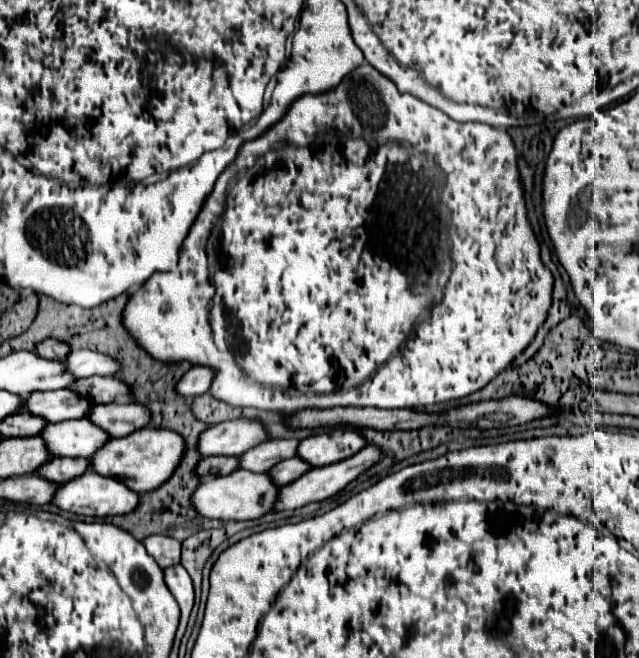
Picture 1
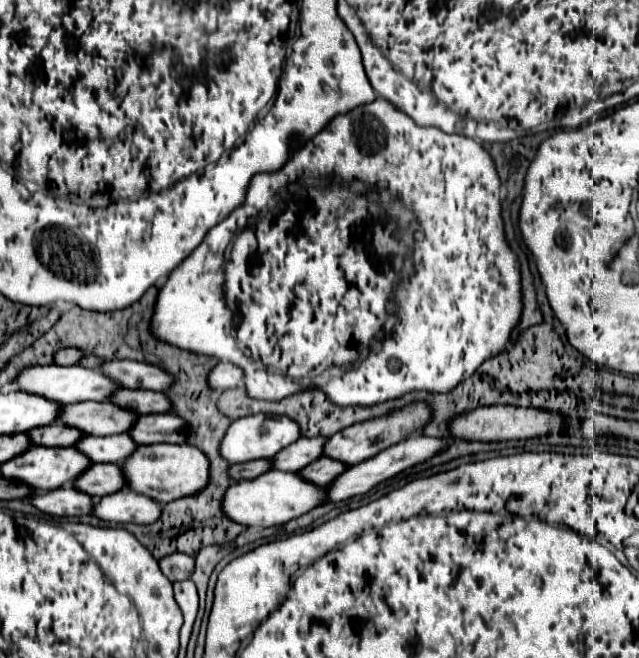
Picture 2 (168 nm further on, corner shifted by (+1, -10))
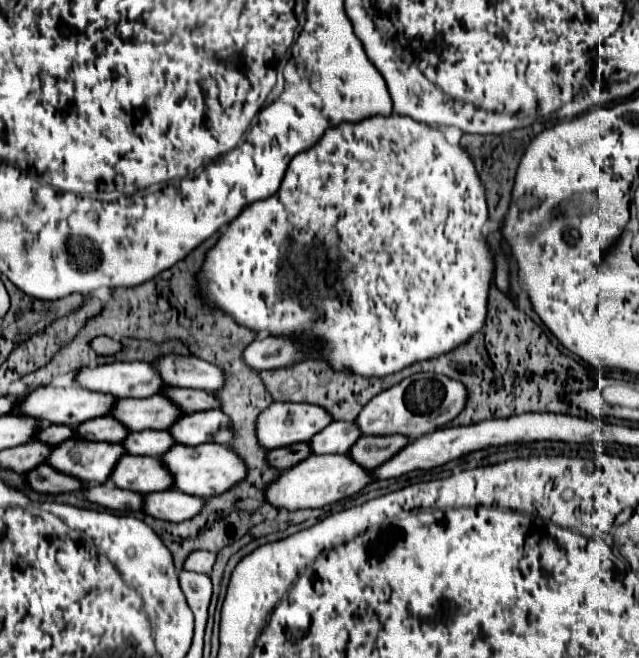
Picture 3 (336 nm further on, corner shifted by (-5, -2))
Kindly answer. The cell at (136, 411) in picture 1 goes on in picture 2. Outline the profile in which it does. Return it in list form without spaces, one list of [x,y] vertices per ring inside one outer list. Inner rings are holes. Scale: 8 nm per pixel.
[[[174,414],[138,416],[138,422],[134,422],[128,434],[130,438],[134,438],[136,444],[158,444],[158,442],[184,444],[188,438],[184,420]]]

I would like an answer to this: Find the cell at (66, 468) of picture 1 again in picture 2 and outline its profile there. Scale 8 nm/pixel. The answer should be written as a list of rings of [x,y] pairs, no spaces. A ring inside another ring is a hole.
[[[92,464],[86,468],[86,474],[80,474],[72,484],[84,494],[106,496],[124,488],[124,476],[118,464]]]

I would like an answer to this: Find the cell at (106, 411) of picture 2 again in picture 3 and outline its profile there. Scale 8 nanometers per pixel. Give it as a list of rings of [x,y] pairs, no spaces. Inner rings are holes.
[[[162,394],[134,400],[134,398],[122,398],[116,402],[112,410],[114,418],[120,418],[124,426],[128,426],[132,432],[138,430],[168,430],[176,418],[184,416],[184,410],[176,406],[170,398],[164,398]]]

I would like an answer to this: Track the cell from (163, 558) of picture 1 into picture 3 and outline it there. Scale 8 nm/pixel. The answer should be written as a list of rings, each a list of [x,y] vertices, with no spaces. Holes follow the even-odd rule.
[[[198,550],[198,552],[192,552],[192,554],[188,556],[188,560],[184,562],[184,570],[194,570],[194,572],[210,574],[214,562],[216,562],[216,554],[214,554],[214,552]]]

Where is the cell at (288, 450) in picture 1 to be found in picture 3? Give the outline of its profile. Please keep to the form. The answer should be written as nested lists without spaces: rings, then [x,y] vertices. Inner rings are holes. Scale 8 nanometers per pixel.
[[[332,422],[310,440],[310,446],[314,454],[348,454],[358,438],[360,428],[354,422]]]

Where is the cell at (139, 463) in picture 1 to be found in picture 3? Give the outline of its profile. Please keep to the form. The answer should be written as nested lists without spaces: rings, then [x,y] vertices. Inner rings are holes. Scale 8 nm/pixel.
[[[212,442],[200,446],[176,444],[172,446],[172,450],[168,450],[162,456],[162,462],[172,472],[176,488],[200,498],[212,498],[216,494],[224,494],[224,490],[230,490],[230,486],[236,486],[236,482],[244,480],[248,474],[244,460],[240,460],[240,456],[236,456],[230,446],[212,444]]]

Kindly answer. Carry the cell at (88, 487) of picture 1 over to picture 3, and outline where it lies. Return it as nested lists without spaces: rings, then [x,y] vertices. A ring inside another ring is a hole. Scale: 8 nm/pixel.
[[[172,488],[172,490],[154,492],[154,494],[144,496],[144,512],[154,518],[160,518],[160,520],[184,522],[184,520],[200,514],[200,510],[204,508],[204,502],[206,502],[204,498],[188,496],[188,494]]]

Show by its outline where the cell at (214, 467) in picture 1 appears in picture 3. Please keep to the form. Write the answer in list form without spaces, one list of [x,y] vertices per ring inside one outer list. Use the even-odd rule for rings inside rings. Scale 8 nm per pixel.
[[[298,442],[292,446],[284,446],[284,448],[276,448],[268,452],[268,462],[270,466],[274,466],[276,470],[284,472],[296,464],[302,462],[302,458],[312,456],[312,448],[308,442]]]

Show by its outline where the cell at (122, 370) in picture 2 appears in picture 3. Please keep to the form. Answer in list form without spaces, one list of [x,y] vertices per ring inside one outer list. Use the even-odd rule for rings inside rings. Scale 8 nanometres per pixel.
[[[168,354],[158,360],[158,370],[166,384],[176,388],[200,388],[214,392],[216,388],[224,386],[224,372],[196,356],[180,356]]]

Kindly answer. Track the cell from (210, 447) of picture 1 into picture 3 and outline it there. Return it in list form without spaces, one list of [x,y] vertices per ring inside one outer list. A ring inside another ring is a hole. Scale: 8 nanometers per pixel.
[[[274,402],[256,420],[256,434],[264,448],[284,448],[296,442],[308,442],[324,430],[334,418],[316,404]]]

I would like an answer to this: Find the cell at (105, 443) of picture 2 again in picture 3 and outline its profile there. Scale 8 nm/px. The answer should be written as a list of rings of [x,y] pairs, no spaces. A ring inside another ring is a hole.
[[[142,430],[142,432],[130,432],[128,438],[124,440],[124,448],[128,454],[136,456],[160,456],[166,454],[168,448],[172,448],[176,440],[172,434],[160,430]]]

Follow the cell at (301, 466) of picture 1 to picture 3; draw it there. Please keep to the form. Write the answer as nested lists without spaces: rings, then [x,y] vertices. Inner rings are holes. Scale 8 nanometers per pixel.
[[[402,434],[396,436],[360,436],[358,442],[352,446],[350,456],[354,462],[358,462],[362,468],[378,468],[380,464],[388,462],[398,450],[408,446],[408,438]]]

